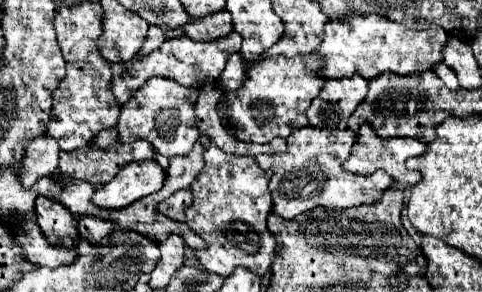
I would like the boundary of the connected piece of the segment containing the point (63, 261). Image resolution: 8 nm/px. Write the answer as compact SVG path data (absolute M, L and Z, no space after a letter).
M32 220L24 222L22 230L24 230L24 236L26 236L26 244L22 246L22 252L24 252L24 256L26 256L32 264L36 264L36 266L48 266L48 268L68 266L68 264L72 264L72 262L80 256L78 248L68 248L68 250L64 250L64 248L52 246L52 244L44 238L44 234L40 232L38 224L32 222Z

